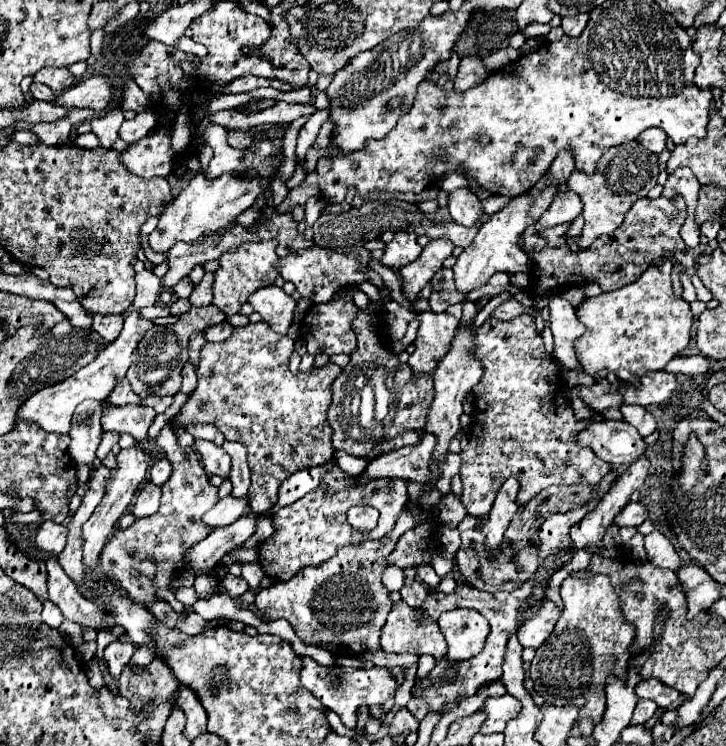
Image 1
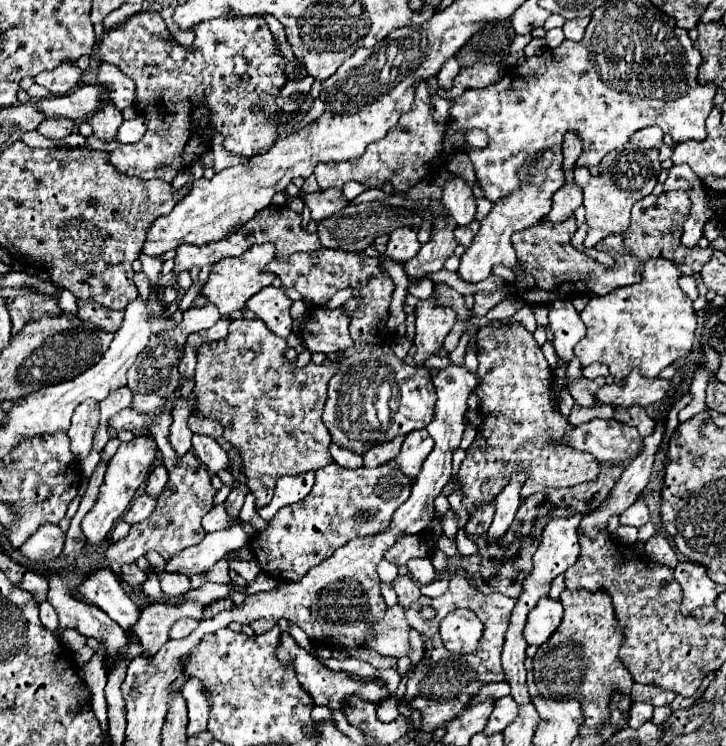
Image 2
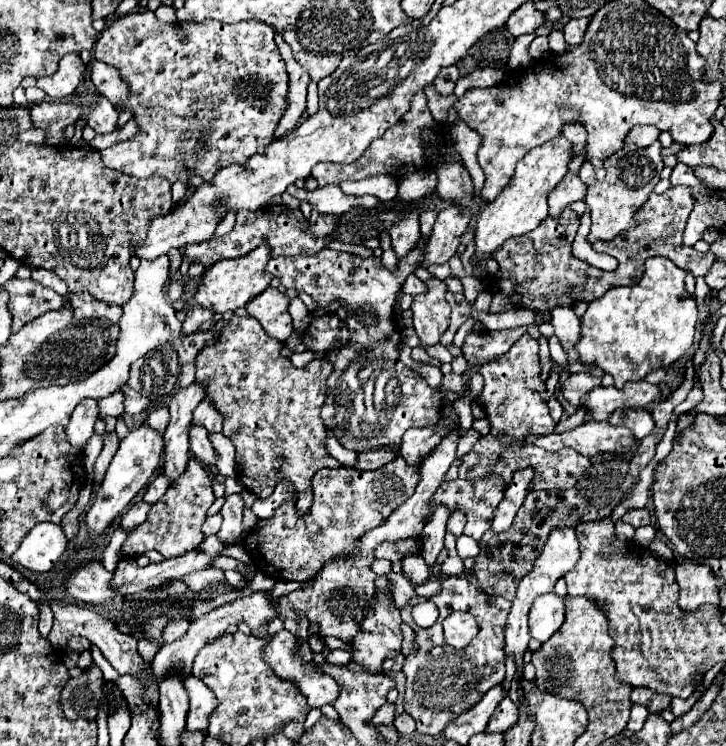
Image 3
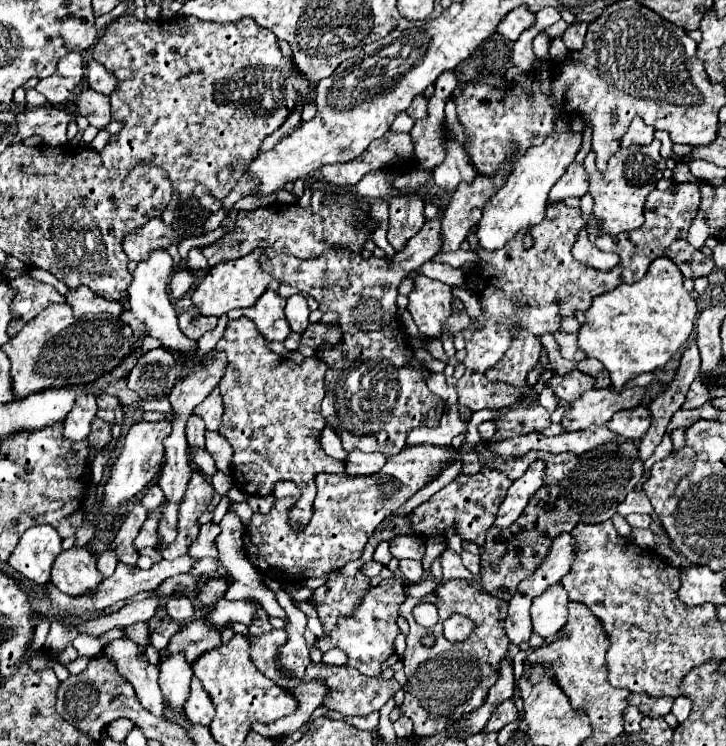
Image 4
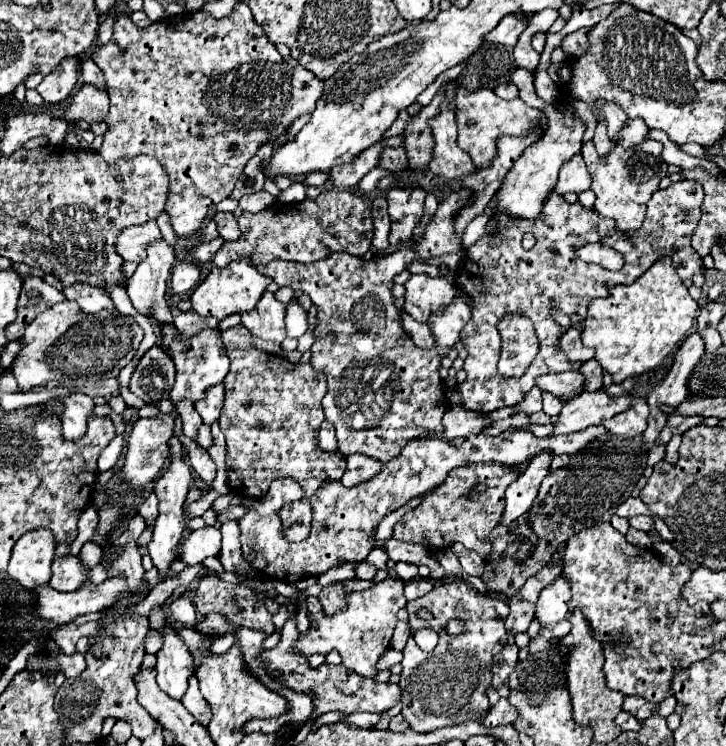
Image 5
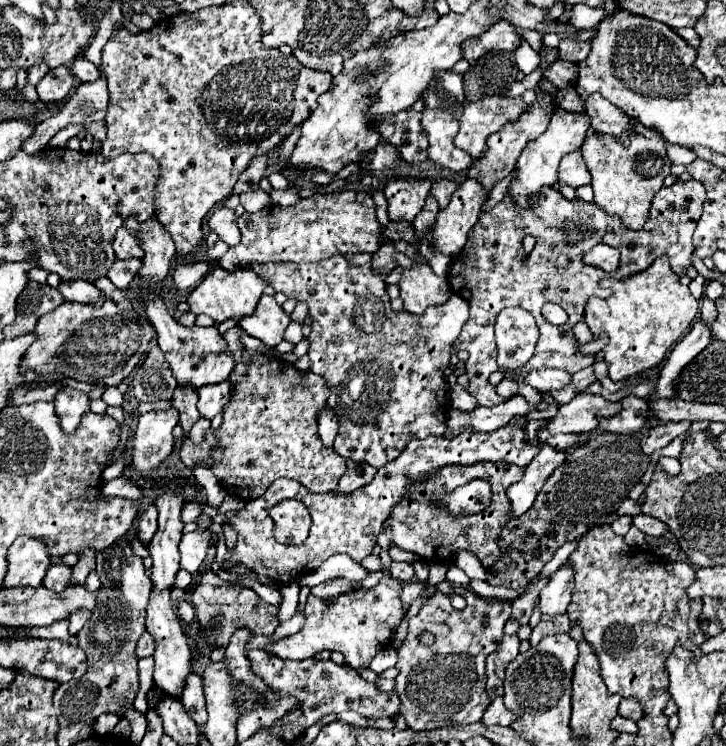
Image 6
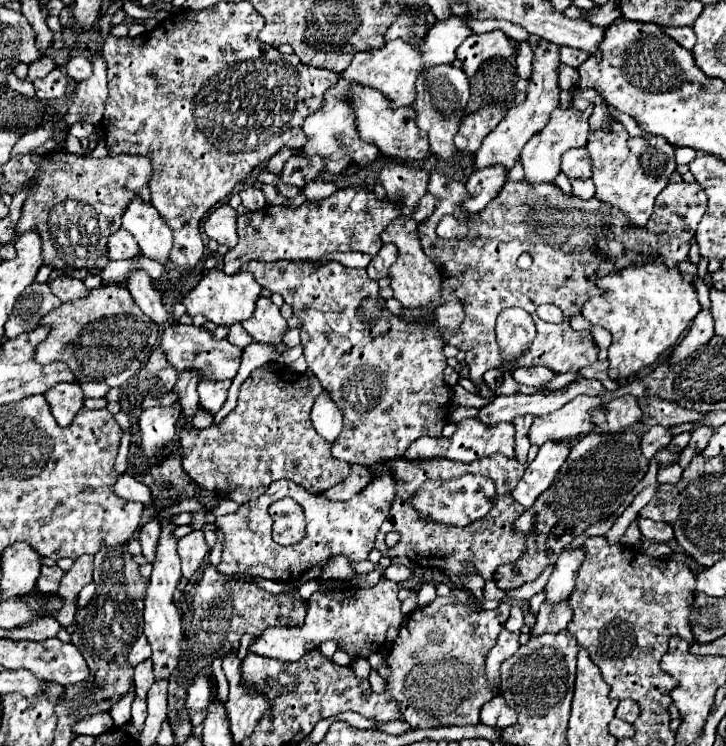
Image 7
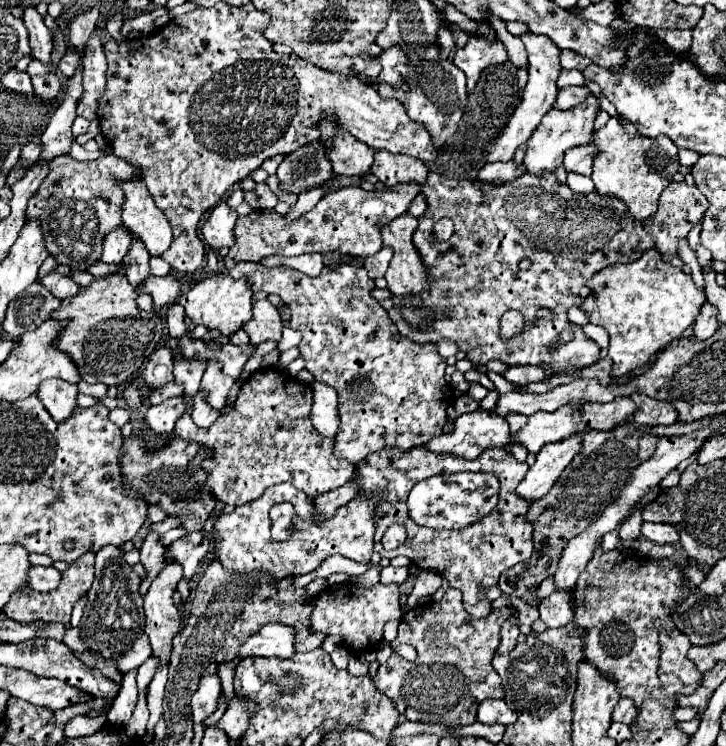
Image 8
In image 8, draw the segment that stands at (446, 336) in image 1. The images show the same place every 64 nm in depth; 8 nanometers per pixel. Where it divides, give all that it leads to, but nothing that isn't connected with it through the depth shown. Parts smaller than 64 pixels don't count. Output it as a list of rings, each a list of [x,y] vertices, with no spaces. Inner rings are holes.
[[[404,212],[404,216],[398,216],[396,220],[384,224],[380,230],[384,246],[390,246],[394,250],[388,272],[384,274],[388,290],[394,296],[416,294],[428,288],[428,278],[426,278],[428,268],[420,264],[420,254],[412,244],[412,234],[416,226],[418,220],[408,212]]]

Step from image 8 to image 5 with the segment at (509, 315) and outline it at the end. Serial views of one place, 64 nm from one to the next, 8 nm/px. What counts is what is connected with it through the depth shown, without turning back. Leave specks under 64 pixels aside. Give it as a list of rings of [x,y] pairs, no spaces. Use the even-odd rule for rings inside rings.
[[[505,314],[497,328],[502,339],[498,372],[502,376],[520,378],[538,354],[538,338],[532,320],[524,314]]]

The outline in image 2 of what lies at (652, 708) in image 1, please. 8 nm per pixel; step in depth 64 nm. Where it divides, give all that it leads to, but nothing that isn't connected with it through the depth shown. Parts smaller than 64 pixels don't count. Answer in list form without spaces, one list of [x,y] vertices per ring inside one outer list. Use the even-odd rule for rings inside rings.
[[[636,702],[632,704],[630,708],[630,718],[628,718],[628,726],[630,728],[640,728],[644,722],[648,722],[652,718],[652,708],[650,704],[646,702]]]

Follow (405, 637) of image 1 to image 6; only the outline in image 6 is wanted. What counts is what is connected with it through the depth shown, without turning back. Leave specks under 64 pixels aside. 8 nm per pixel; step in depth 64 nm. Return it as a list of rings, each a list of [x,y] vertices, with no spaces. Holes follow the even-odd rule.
[[[384,574],[380,584],[370,590],[356,588],[330,600],[316,598],[314,594],[310,594],[304,606],[306,620],[300,632],[268,642],[264,650],[284,660],[304,660],[322,650],[338,650],[346,656],[346,664],[350,668],[358,670],[360,666],[368,666],[370,660],[390,642],[392,630],[396,630],[404,618],[400,592],[400,580]]]

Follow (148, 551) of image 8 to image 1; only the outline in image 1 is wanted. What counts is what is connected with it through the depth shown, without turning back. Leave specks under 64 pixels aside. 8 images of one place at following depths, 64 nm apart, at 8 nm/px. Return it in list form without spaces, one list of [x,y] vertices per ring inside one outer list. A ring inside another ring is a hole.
[[[162,458],[162,460],[154,462],[154,466],[152,466],[152,470],[150,470],[150,482],[154,482],[156,486],[162,486],[168,478],[170,478],[170,466],[168,466],[168,460]]]

